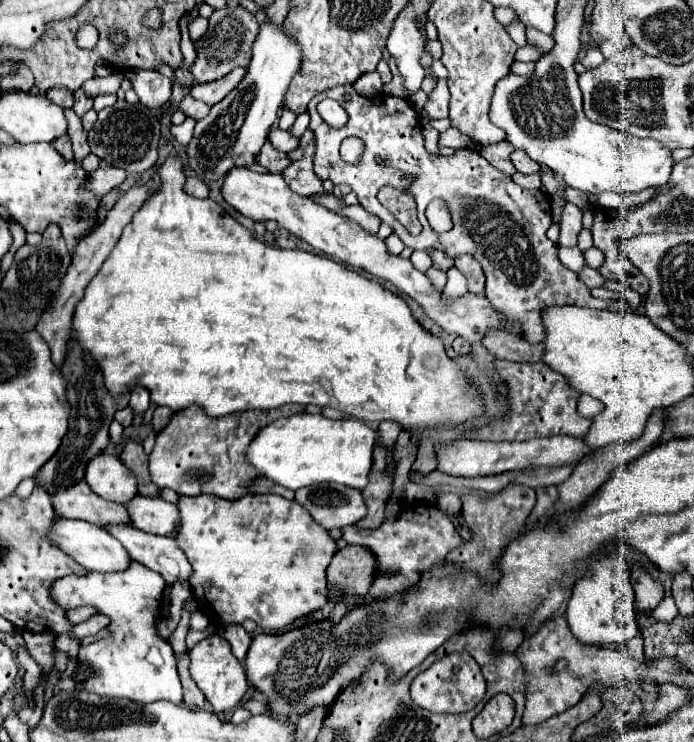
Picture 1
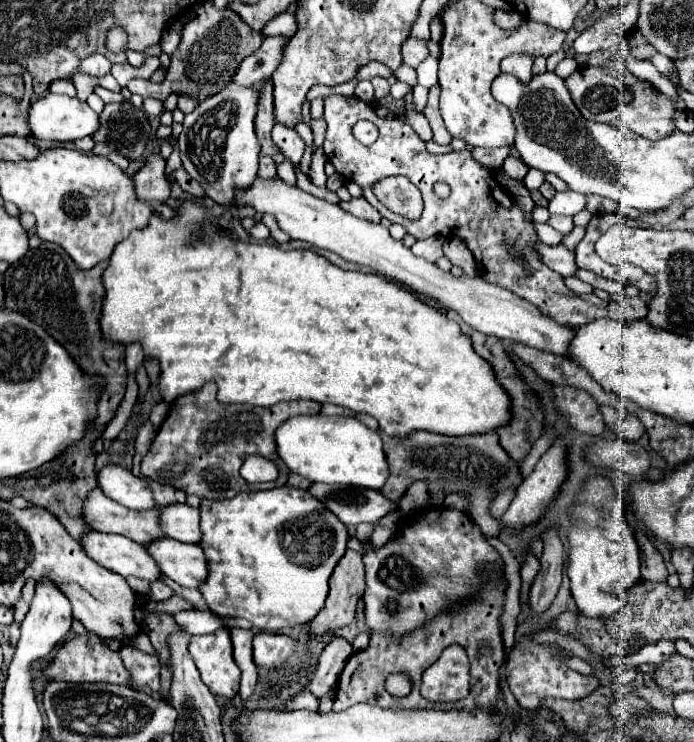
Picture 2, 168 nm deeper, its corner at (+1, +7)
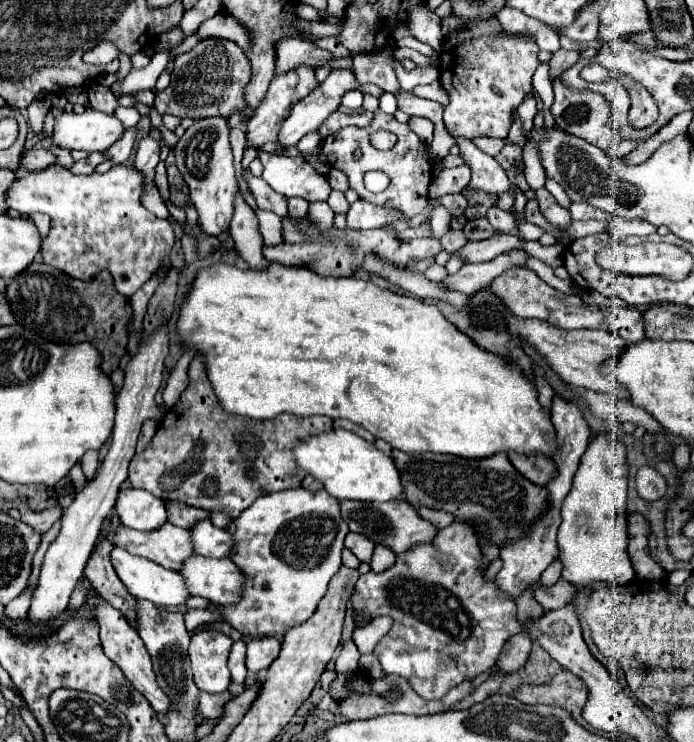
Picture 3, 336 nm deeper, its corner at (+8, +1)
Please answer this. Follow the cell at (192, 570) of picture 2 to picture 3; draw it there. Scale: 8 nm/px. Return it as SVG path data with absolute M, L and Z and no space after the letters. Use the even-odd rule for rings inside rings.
M202 555L188 557L178 571L192 595L226 605L240 599L244 577L228 559L208 559Z

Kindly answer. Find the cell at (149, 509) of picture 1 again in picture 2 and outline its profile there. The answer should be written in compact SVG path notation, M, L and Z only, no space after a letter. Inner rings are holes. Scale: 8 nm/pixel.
M167 505L157 509L161 511L161 525L171 539L195 545L201 543L203 535L199 531L199 509L189 505Z

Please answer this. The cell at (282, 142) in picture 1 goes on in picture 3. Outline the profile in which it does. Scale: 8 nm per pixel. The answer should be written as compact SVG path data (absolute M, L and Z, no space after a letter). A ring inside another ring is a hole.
M258 151L258 159L264 165L262 179L286 197L304 197L306 201L326 201L330 185L324 175L316 173L304 157L278 157L266 151Z

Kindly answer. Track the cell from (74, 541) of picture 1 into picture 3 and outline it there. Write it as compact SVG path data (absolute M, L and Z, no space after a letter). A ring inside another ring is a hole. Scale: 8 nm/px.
M114 547L112 553L110 553L110 559L112 559L112 565L114 565L114 571L116 575L120 577L120 581L126 585L126 589L138 597L138 599L148 599L152 601L154 605L182 605L184 599L188 597L188 589L182 581L182 577L172 571L172 569L164 569L160 565L156 565L154 561L150 559L144 559L144 557L136 557L136 555L130 555L128 551L120 549L120 547Z

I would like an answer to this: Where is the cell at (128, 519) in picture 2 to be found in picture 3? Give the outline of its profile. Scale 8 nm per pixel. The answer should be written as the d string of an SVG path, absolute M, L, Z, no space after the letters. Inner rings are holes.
M164 523L164 527L158 527L156 531L136 531L116 525L112 531L112 541L132 555L148 557L166 569L178 569L186 557L194 555L188 531L172 523Z

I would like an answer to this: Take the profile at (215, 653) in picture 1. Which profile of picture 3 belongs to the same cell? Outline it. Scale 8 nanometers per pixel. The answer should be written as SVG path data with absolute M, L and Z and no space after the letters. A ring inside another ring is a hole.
M208 629L192 635L190 663L194 683L206 693L224 693L230 685L230 671L226 659L232 647L232 639L220 631Z

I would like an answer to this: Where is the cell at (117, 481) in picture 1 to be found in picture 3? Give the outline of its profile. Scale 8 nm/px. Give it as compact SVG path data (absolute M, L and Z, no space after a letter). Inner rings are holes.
M120 489L114 511L126 527L138 531L152 531L166 523L164 501L144 489Z

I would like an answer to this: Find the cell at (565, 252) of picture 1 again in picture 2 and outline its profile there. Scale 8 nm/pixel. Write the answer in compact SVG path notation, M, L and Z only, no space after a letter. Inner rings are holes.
M535 223L535 233L539 235L539 241L545 245L559 245L563 239L563 235L549 227L547 223Z

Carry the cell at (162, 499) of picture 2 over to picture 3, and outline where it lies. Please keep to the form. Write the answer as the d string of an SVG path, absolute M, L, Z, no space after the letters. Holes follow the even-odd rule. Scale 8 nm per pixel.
M166 501L168 507L168 521L178 527L190 527L198 519L208 519L208 511L200 511L194 507L188 507L186 503L176 503L176 501Z

